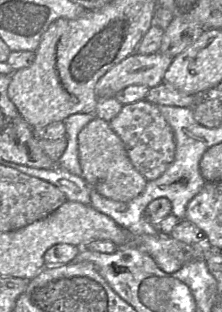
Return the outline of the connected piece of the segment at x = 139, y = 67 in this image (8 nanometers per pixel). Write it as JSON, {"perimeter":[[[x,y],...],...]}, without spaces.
{"perimeter":[[[134,52],[108,70],[96,83],[97,99],[114,98],[117,92],[131,85],[153,88],[163,83],[163,77],[173,58],[155,52],[142,55]]]}

